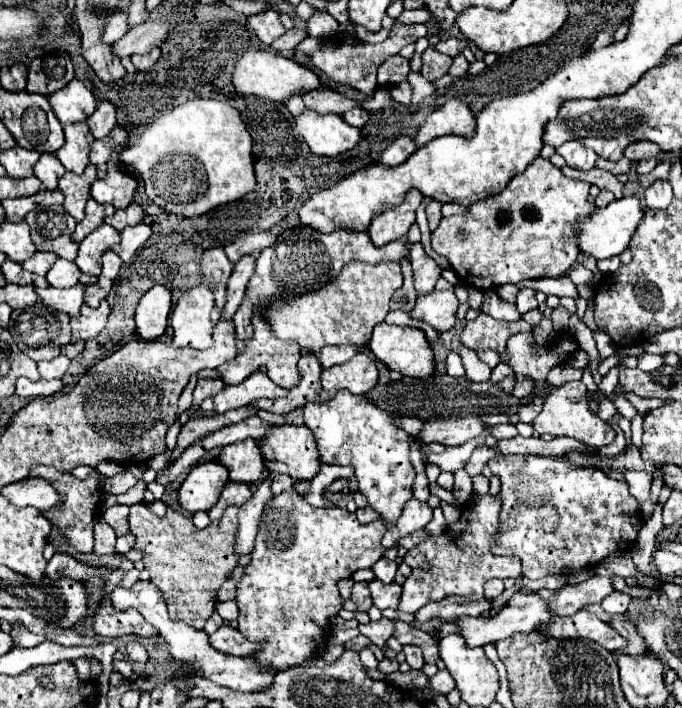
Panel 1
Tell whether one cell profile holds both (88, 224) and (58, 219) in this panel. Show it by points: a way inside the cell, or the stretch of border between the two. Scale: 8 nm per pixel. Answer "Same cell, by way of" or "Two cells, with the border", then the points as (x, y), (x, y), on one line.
Two cells, with the border (76, 221), (76, 230), (75, 232), (73, 232), (72, 237), (75, 242), (80, 243)

